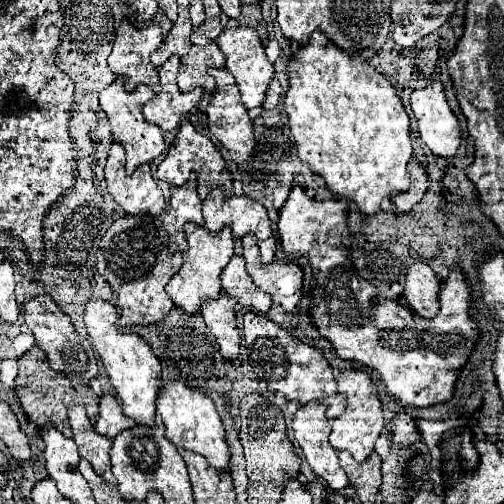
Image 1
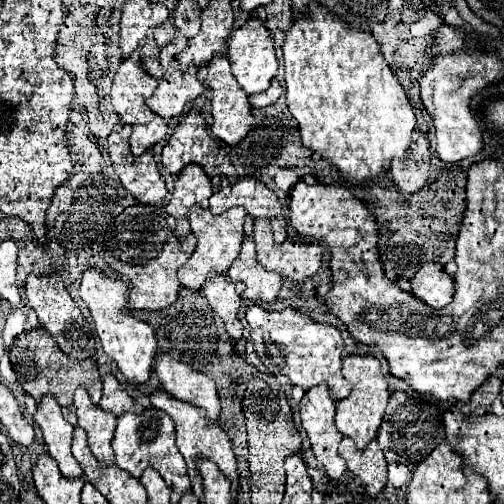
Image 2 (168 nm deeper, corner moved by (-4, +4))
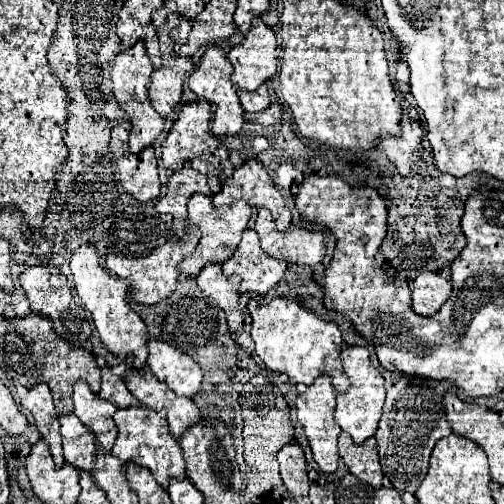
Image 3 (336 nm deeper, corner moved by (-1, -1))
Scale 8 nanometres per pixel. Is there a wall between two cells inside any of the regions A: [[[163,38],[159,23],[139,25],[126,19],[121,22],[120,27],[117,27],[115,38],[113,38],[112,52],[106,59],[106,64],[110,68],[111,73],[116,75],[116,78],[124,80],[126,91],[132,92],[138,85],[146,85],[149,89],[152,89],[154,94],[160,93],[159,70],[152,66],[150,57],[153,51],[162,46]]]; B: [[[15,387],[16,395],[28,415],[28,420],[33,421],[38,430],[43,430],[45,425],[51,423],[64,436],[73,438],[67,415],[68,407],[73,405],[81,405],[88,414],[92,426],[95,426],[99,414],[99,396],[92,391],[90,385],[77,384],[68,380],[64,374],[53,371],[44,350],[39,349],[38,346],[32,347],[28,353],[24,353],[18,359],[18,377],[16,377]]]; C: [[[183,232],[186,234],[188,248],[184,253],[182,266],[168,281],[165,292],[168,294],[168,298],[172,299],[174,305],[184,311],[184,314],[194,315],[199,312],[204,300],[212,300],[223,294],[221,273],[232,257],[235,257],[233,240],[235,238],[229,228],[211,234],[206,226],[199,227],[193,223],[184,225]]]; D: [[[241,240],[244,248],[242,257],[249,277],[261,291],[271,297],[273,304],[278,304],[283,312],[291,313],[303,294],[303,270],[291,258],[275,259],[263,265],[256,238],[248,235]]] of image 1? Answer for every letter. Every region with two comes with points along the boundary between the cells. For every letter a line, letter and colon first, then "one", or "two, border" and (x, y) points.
A: one
B: one
C: one
D: one

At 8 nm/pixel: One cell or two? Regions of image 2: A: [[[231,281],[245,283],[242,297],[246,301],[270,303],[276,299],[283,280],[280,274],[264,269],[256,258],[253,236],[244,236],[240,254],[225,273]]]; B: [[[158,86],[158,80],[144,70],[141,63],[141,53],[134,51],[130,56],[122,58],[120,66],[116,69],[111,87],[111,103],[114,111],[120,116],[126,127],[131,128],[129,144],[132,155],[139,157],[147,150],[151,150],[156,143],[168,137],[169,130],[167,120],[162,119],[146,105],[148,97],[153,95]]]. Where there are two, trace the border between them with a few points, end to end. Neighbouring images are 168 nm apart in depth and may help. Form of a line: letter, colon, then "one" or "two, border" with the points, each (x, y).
A: one
B: one

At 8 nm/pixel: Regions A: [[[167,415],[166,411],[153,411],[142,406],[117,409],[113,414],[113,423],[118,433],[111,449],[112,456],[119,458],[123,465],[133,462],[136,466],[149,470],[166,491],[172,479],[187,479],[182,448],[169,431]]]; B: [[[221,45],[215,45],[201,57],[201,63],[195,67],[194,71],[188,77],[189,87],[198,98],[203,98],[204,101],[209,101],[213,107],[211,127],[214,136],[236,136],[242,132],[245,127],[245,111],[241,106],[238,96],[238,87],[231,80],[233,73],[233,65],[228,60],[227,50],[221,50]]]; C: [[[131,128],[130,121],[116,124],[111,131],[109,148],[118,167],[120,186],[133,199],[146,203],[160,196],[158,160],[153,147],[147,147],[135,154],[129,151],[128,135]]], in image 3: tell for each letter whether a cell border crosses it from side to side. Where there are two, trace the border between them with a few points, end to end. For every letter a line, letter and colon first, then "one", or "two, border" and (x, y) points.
A: one
B: one
C: one

